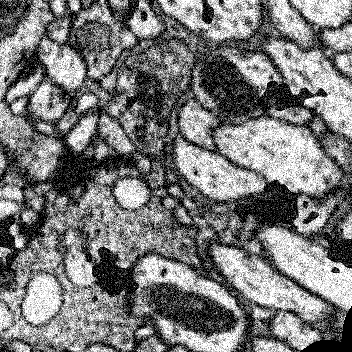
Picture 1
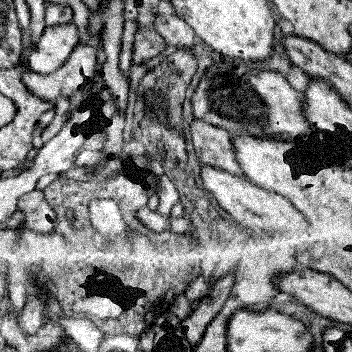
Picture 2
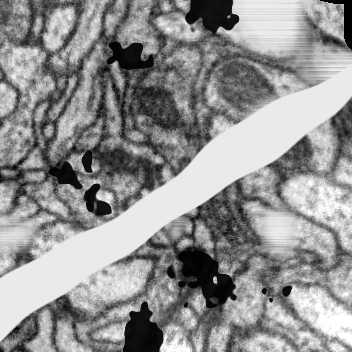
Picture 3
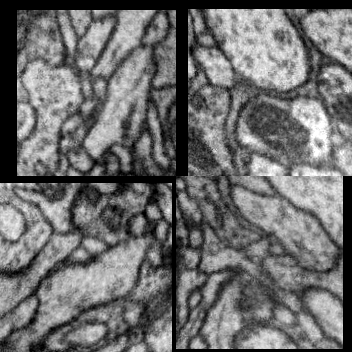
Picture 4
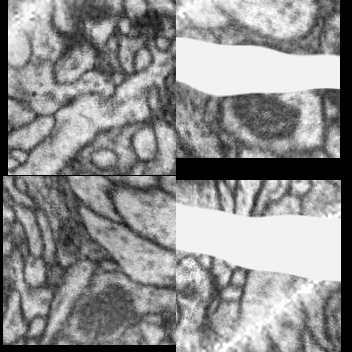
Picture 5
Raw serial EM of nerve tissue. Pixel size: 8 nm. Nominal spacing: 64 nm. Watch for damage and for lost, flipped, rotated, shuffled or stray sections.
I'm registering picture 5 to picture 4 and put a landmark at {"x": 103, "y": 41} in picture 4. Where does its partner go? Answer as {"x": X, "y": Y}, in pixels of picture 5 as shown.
{"x": 252, "y": 192}

